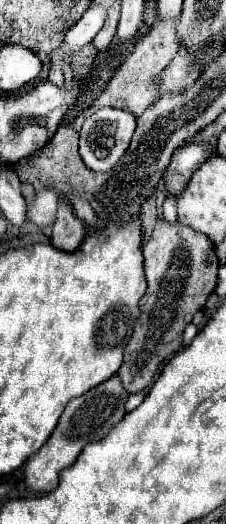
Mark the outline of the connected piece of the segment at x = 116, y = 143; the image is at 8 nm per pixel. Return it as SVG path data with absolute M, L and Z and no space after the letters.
M101 108L95 114L91 114L83 122L83 128L79 130L79 154L81 154L83 162L91 170L95 170L95 172L107 172L107 170L111 170L119 162L119 158L129 148L133 132L135 132L135 118L127 110Z

